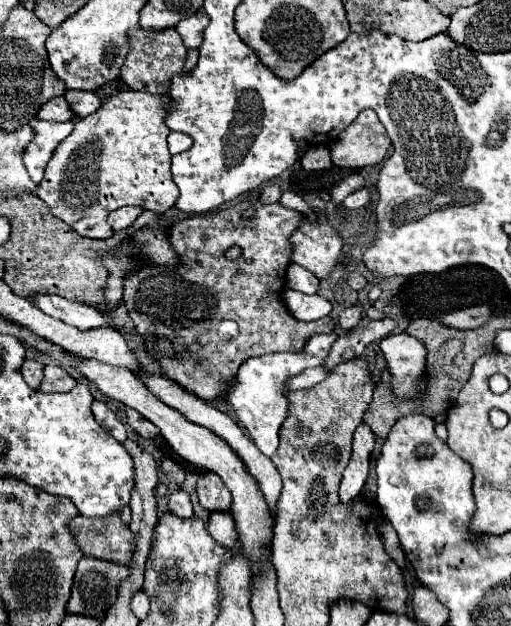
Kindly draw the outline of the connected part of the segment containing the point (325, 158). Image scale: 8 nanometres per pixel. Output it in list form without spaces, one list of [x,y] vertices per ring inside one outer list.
[[[312,146],[304,156],[302,156],[302,168],[304,170],[330,170],[332,168],[332,160],[330,160],[330,152],[324,146]]]

